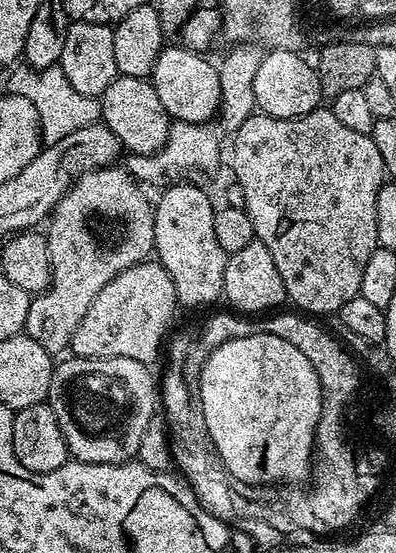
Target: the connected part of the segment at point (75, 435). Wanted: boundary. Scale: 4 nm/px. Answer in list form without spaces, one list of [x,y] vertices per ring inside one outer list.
[[[69,355],[61,360],[53,367],[47,403],[55,411],[55,419],[59,419],[59,431],[63,431],[70,458],[108,465],[121,465],[124,461],[134,460],[147,427],[154,424],[153,412],[158,412],[159,409],[159,385],[155,380],[155,373],[153,377],[154,370],[135,359],[122,357]]]

